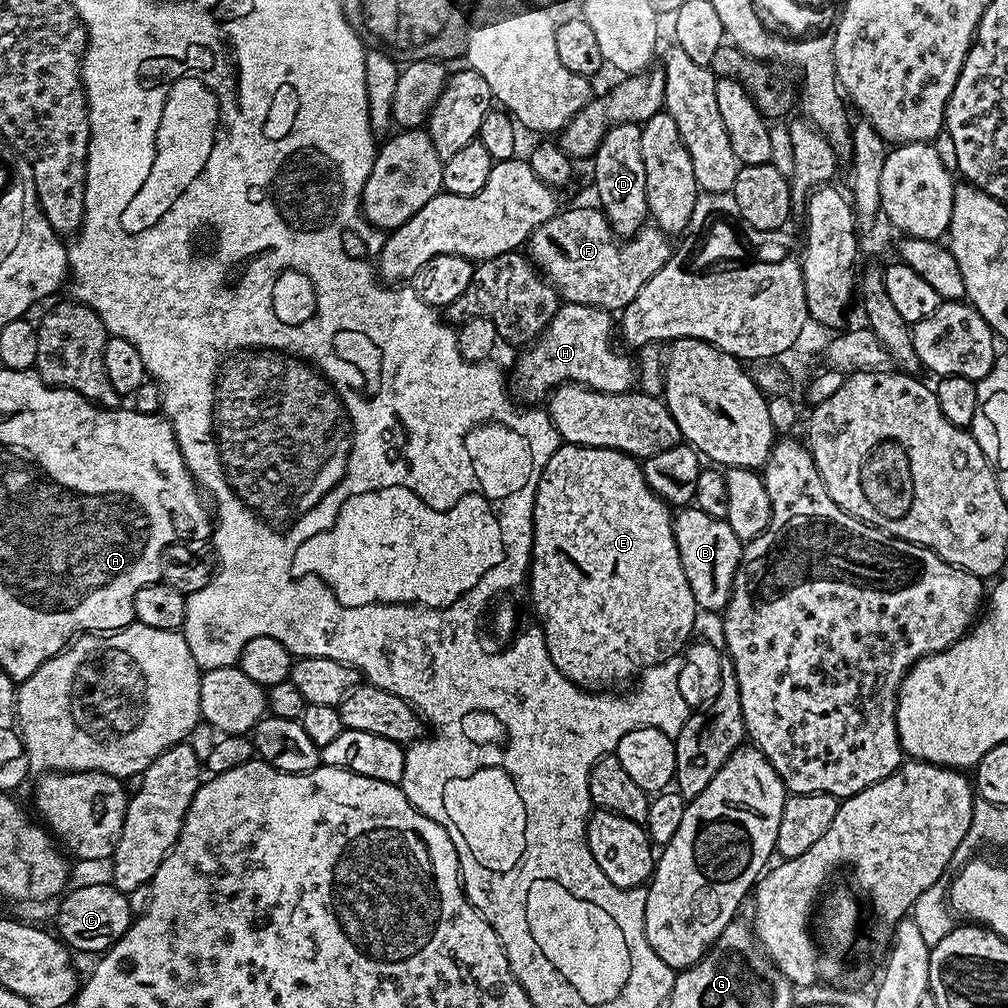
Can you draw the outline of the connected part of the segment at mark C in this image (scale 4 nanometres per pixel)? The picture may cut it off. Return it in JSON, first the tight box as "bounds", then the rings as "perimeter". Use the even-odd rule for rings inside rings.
{"bounds":[55,882,134,954],"perimeter":[[[108,882],[84,884],[81,888],[74,888],[59,901],[61,904],[56,912],[55,931],[69,949],[77,953],[80,951],[103,954],[119,942],[122,934],[126,934],[126,930],[133,922],[134,913],[128,904],[128,897]]]}

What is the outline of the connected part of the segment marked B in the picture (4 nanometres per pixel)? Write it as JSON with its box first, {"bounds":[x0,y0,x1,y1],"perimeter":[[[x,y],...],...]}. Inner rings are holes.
{"bounds":[672,506,742,613],"perimeter":[[[684,506],[675,513],[672,521],[674,542],[678,546],[678,558],[682,558],[682,570],[694,594],[697,609],[719,613],[728,605],[732,593],[734,574],[740,565],[742,541],[734,530],[730,530],[727,520],[710,518],[702,509]]]}

